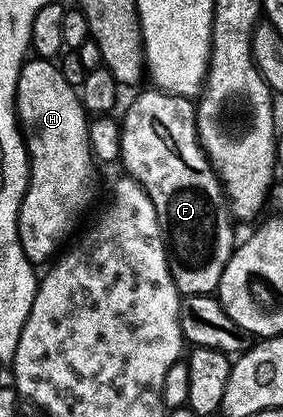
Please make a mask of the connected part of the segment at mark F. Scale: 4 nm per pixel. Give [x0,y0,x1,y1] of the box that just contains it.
[120,88,236,296]

